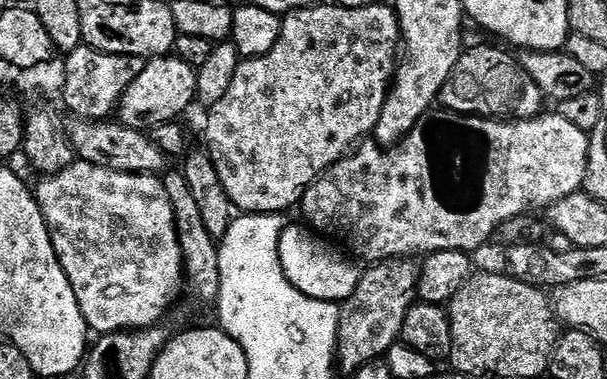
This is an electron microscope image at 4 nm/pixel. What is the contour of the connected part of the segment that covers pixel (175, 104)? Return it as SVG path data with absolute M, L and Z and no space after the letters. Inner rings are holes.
M176 55L154 57L145 63L142 74L138 74L138 78L134 78L134 82L130 82L122 94L118 105L119 123L131 128L151 130L160 124L179 121L180 115L191 104L193 106L197 103L197 69L193 66L191 68L182 57Z

